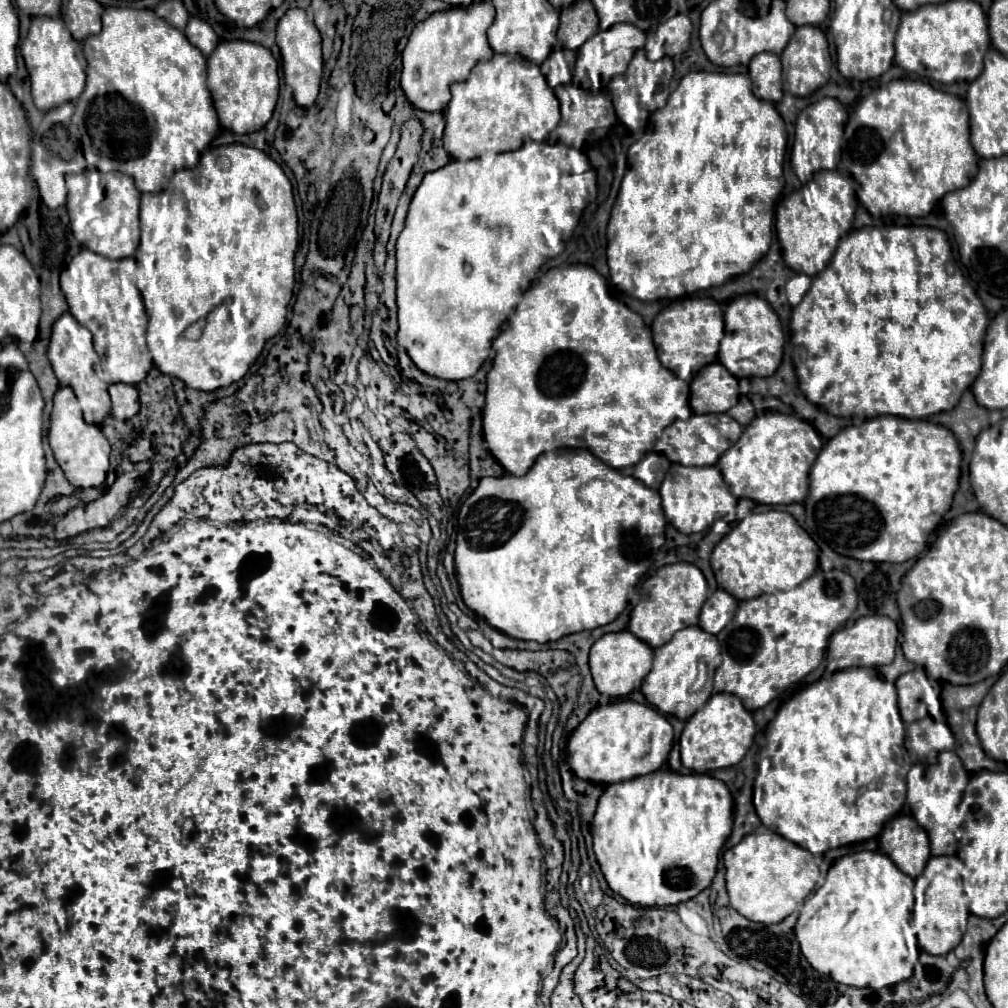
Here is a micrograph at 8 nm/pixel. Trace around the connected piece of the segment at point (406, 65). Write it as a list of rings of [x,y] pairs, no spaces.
[[[474,2],[470,8],[452,8],[420,22],[402,52],[400,86],[406,98],[420,110],[444,110],[450,102],[450,84],[464,82],[476,62],[492,58],[494,52],[486,38],[486,30],[492,22],[494,6],[490,2]]]

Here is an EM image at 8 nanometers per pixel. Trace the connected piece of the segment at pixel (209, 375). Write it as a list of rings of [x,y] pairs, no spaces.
[[[228,144],[228,146],[208,148],[198,162],[198,172],[194,168],[194,176],[192,176],[192,170],[176,170],[174,176],[170,178],[170,186],[166,188],[166,192],[142,194],[140,230],[142,230],[142,238],[136,250],[136,264],[138,264],[136,278],[138,278],[138,290],[142,292],[142,298],[150,316],[146,340],[148,340],[148,350],[152,354],[156,368],[168,376],[180,378],[186,386],[196,390],[216,390],[240,380],[248,372],[252,362],[258,358],[258,354],[262,352],[266,340],[276,336],[278,330],[284,326],[288,302],[292,300],[294,294],[296,284],[294,257],[298,249],[298,218],[292,184],[286,178],[284,170],[262,150],[246,146],[246,144]]]

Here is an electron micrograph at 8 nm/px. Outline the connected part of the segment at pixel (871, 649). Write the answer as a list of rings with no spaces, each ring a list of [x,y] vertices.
[[[862,616],[850,628],[842,628],[832,634],[826,650],[826,670],[836,672],[850,666],[882,666],[894,660],[898,640],[898,624],[888,616]]]

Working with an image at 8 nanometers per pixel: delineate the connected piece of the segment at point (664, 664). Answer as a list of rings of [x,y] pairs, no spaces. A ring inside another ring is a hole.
[[[700,626],[678,630],[668,644],[654,648],[652,670],[642,682],[642,694],[660,712],[688,720],[712,696],[712,674],[720,662],[720,646],[714,634],[706,634]]]

